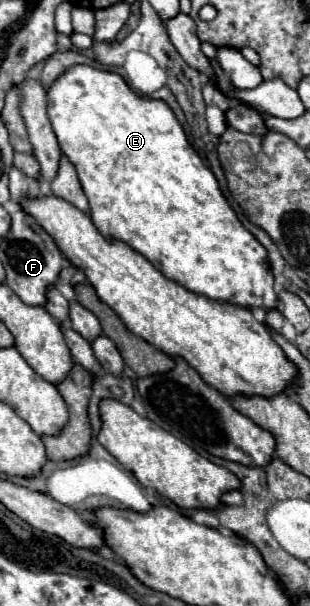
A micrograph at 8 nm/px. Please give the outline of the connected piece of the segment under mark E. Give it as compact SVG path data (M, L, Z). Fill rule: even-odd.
M75 64L47 90L47 114L61 152L75 166L79 182L85 186L91 218L103 236L127 242L133 250L151 260L167 278L183 284L191 292L219 302L231 300L245 308L277 306L267 250L243 228L223 198L217 178L187 142L173 110L163 100L135 94L117 72Z

